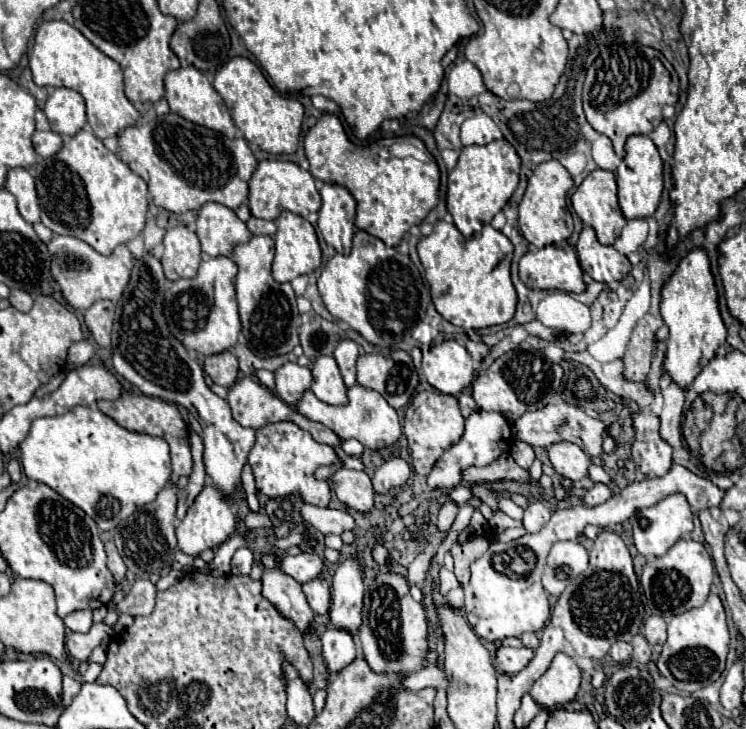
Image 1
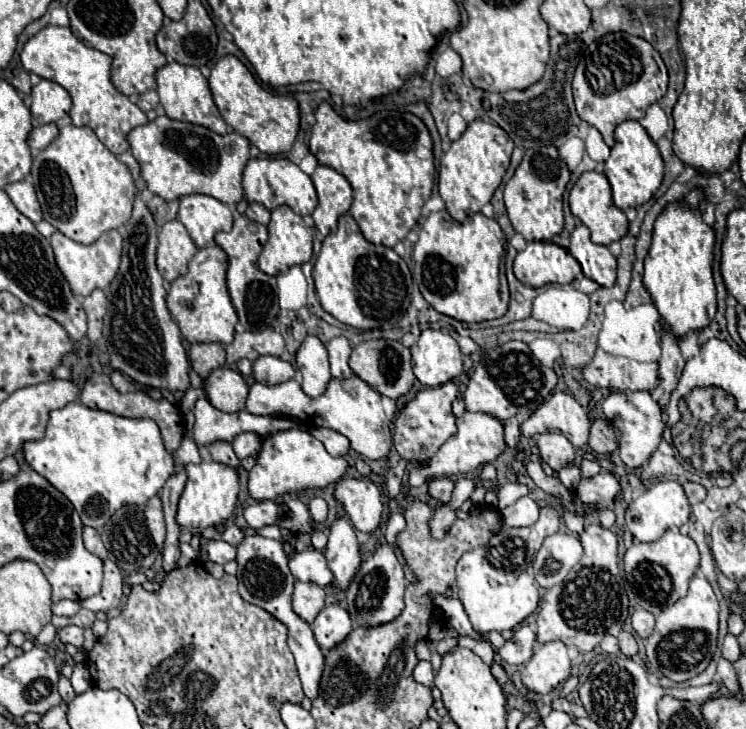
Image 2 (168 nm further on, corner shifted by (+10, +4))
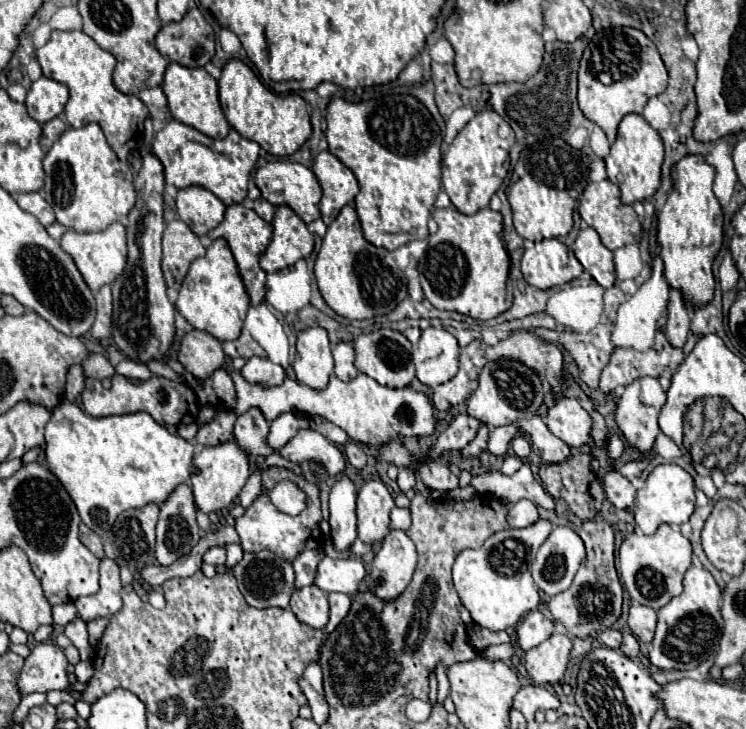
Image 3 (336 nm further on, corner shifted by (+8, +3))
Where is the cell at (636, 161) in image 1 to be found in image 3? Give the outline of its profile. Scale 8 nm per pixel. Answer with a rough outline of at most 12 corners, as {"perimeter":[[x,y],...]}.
{"perimeter":[[637,113],[619,123],[607,177],[631,205],[661,183],[663,139]]}

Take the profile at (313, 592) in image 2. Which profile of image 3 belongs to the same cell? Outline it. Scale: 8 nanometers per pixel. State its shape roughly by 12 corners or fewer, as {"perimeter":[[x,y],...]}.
{"perimeter":[[317,585],[293,591],[289,607],[301,623],[323,629],[327,593]]}

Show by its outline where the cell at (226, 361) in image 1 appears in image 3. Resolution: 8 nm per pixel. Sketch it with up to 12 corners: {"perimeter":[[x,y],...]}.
{"perimeter":[[207,331],[183,335],[177,359],[207,379],[223,365],[221,343]]}

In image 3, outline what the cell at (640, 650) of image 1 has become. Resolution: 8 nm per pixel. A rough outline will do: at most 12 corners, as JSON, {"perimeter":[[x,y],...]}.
{"perimeter":[[623,633],[619,647],[629,659],[637,659],[639,643],[631,633]]}

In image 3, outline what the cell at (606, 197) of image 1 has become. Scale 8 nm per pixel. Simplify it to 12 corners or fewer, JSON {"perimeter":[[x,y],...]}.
{"perimeter":[[609,179],[587,185],[579,215],[611,251],[641,237],[641,221]]}

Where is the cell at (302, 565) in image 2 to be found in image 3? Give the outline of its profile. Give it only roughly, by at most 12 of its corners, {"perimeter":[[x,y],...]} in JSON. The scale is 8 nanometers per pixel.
{"perimeter":[[323,557],[315,585],[353,595],[365,577],[357,559]]}

